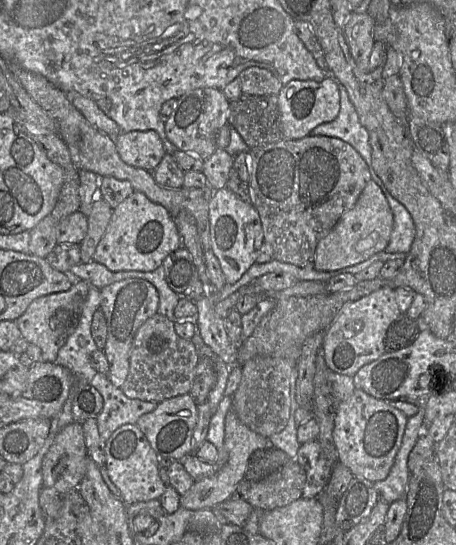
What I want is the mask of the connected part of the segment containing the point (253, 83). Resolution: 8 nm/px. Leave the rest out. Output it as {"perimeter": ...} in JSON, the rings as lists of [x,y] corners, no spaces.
{"perimeter":[[[260,67],[246,68],[238,78],[243,95],[278,95],[283,87],[269,70]]]}

